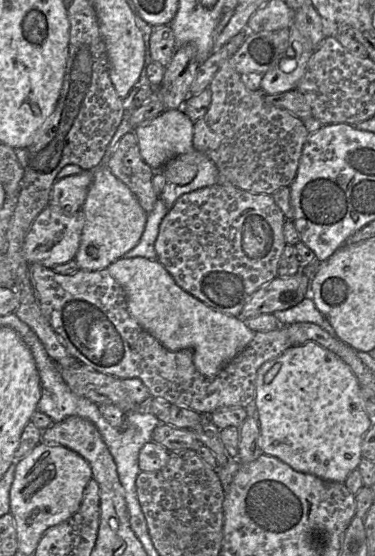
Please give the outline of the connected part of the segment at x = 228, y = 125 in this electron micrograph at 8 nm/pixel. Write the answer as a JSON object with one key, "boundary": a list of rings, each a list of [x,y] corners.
{"boundary":[[[233,56],[222,63],[219,70],[216,72],[214,78],[212,79],[209,88],[212,94],[211,105],[207,113],[202,118],[194,122],[194,149],[203,153],[204,155],[206,155],[207,158],[212,160],[217,166],[219,174],[221,174],[221,176],[223,176],[229,183],[244,191],[248,191],[251,193],[268,194],[272,196],[273,193],[275,193],[278,189],[282,187],[289,187],[296,177],[303,147],[310,135],[302,119],[285,109],[277,108],[267,103],[265,101],[265,95],[268,94],[265,94],[261,89],[256,91],[251,91],[247,89],[241,80],[241,74],[239,74],[233,67]]]}

